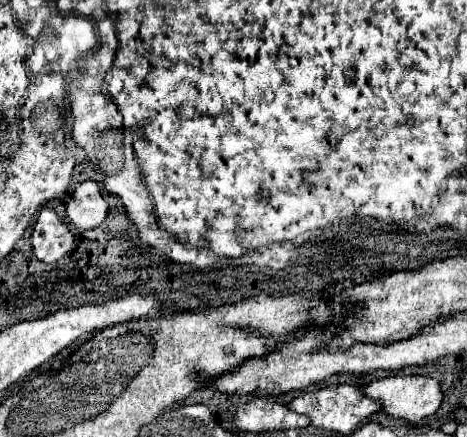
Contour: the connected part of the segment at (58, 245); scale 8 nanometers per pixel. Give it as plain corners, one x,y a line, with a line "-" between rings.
43,208
33,226
31,246
39,260
53,264
73,250
75,236
51,208

